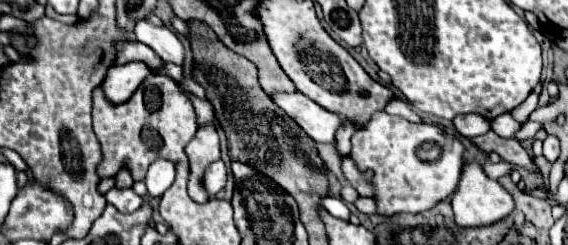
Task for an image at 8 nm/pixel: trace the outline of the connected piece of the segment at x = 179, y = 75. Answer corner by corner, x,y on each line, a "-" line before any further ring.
164,63
164,67
162,67
164,71
154,71
154,73
162,73
162,75
168,75
168,77
172,77
174,81
182,81
184,79
184,69
180,67
180,65
172,65
172,63

